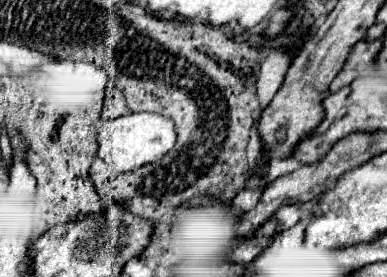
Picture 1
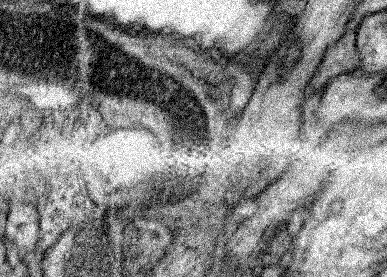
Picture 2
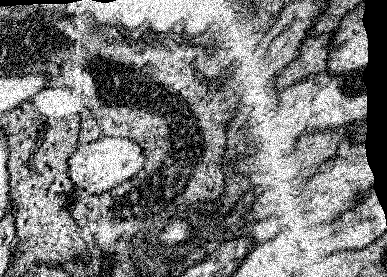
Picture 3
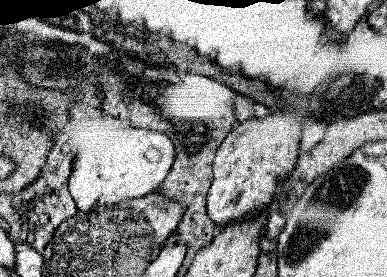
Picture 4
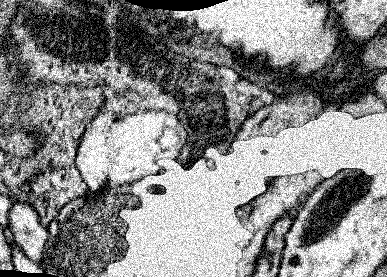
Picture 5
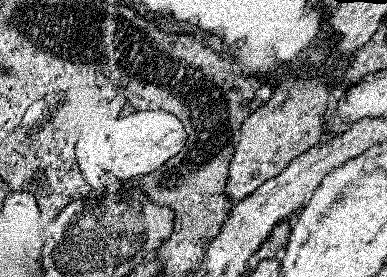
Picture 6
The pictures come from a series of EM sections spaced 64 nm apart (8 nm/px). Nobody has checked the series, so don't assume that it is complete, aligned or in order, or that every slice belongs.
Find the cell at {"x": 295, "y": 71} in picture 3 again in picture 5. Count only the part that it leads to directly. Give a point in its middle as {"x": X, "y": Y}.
{"x": 380, "y": 54}

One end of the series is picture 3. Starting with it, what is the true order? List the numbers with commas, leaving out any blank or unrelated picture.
3, 1, 2, 6, 5, 4

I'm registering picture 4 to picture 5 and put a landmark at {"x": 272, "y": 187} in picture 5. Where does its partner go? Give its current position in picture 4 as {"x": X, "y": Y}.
{"x": 263, "y": 191}

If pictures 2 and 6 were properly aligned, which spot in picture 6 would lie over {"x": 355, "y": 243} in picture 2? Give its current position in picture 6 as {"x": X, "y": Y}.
{"x": 351, "y": 243}

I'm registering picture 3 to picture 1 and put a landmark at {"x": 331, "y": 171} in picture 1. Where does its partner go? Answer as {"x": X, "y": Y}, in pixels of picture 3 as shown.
{"x": 295, "y": 163}

